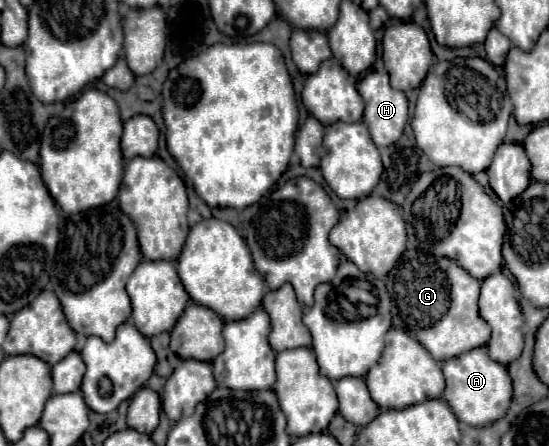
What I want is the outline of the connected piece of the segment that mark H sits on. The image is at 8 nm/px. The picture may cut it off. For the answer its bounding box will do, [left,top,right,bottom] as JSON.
[358,51,408,148]

